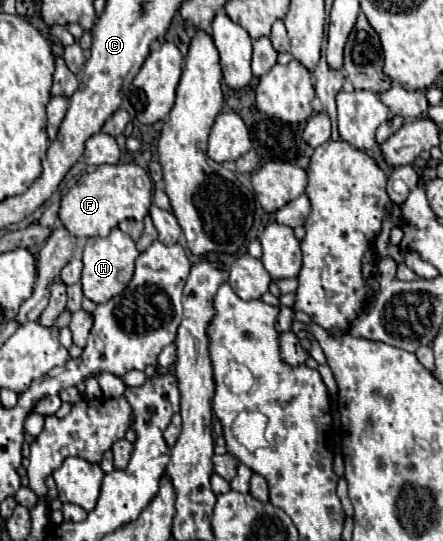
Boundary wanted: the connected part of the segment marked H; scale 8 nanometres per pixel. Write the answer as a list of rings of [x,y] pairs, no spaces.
[[[113,228],[107,238],[99,238],[99,236],[89,238],[83,250],[83,278],[81,278],[83,296],[93,300],[95,304],[103,304],[113,296],[119,296],[133,278],[137,256],[139,256],[139,250],[133,238],[121,232],[119,228]]]

